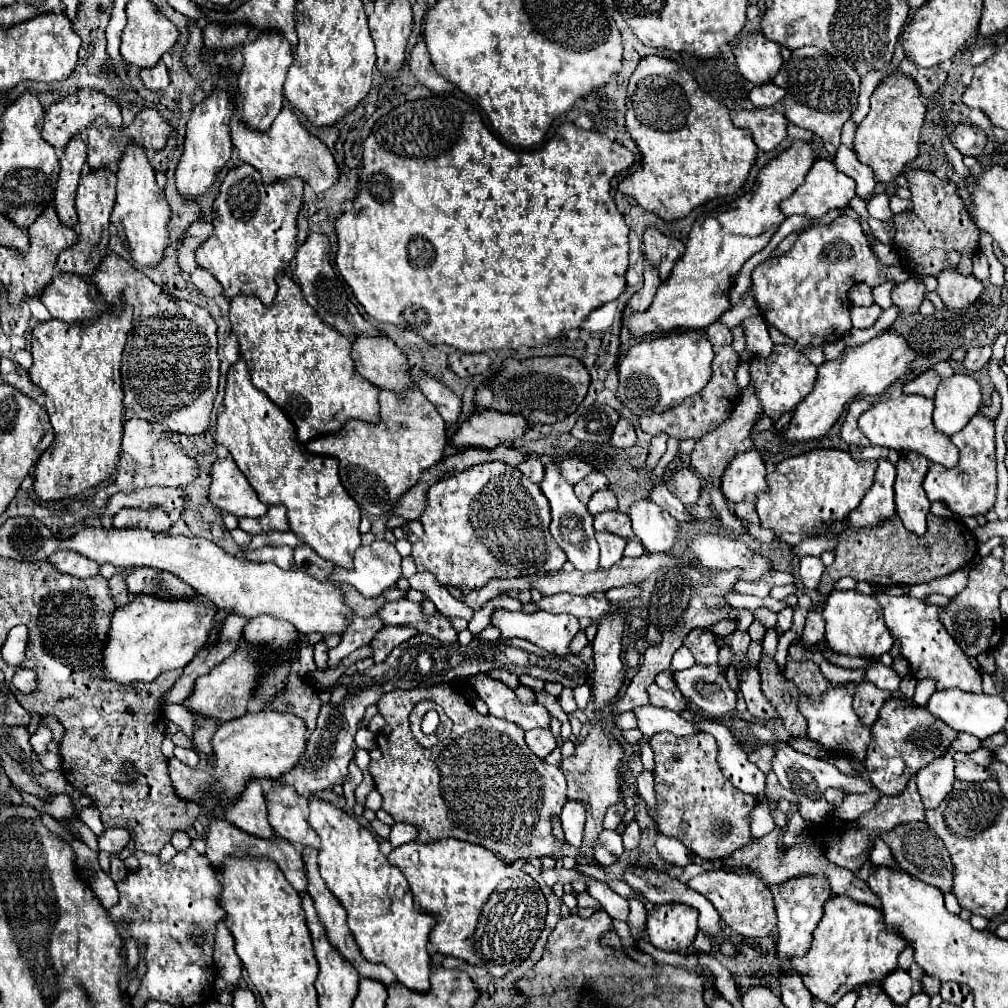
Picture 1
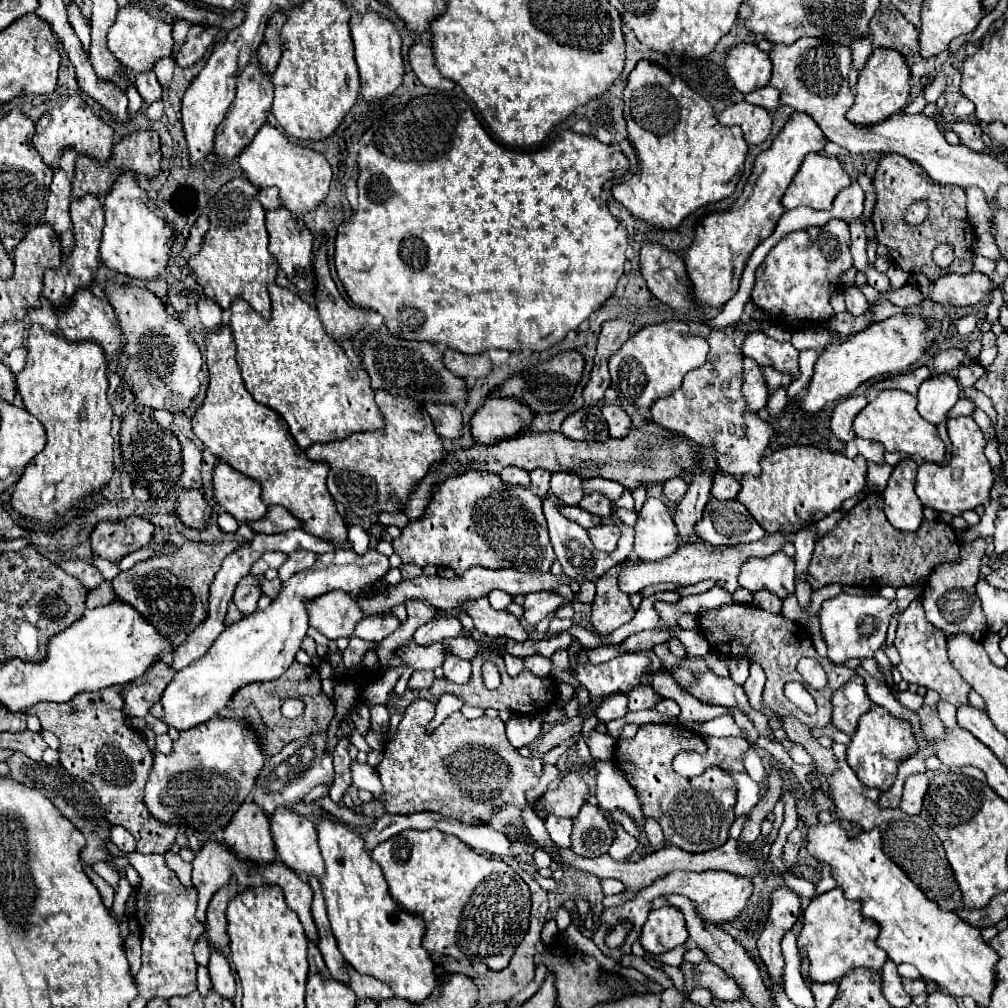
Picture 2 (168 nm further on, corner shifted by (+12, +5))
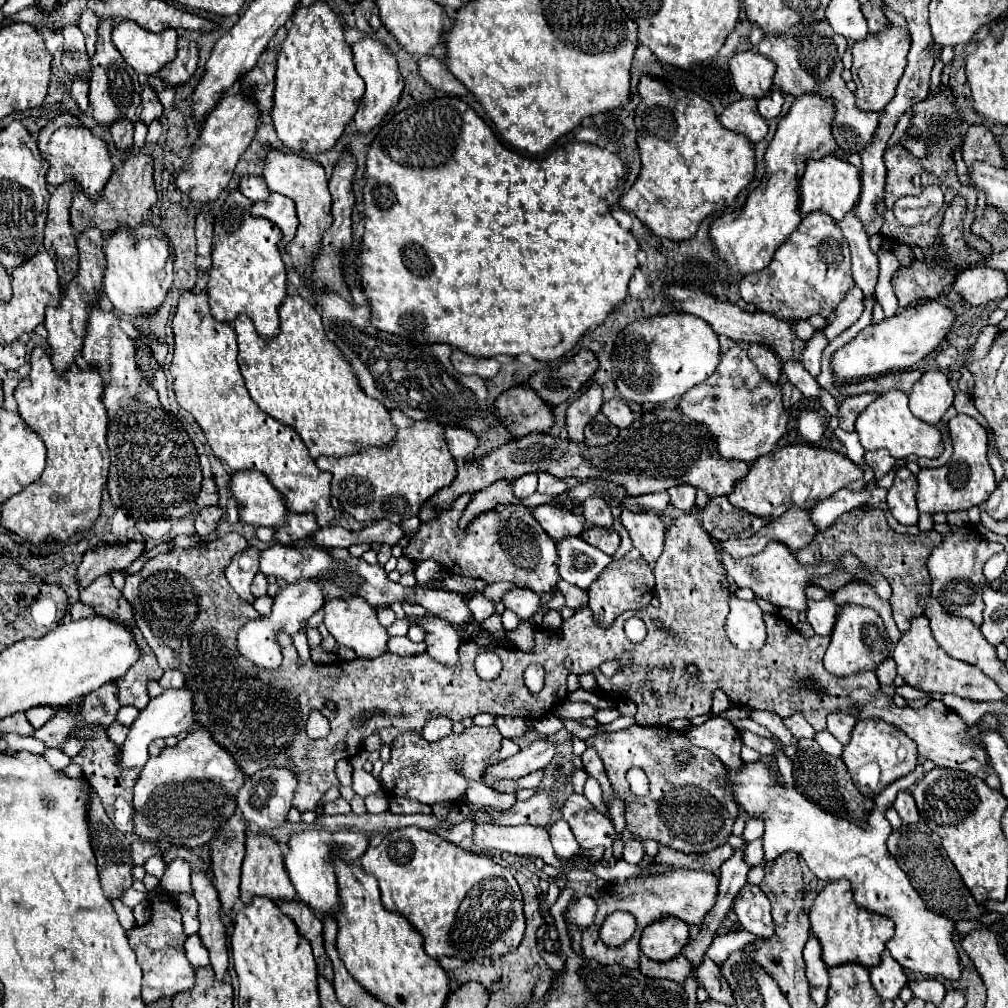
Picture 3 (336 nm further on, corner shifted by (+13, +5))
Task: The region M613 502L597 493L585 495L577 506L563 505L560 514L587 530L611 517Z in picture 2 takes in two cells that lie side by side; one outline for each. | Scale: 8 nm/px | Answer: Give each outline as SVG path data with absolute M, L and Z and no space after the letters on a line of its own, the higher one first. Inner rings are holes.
M597 493L585 495L582 500L580 500L578 506L586 510L586 512L590 512L590 515L599 516L599 519L603 520L611 517L613 510L613 502L610 502L605 496Z
M563 505L559 508L560 514L565 516L567 520L570 520L579 525L579 527L584 528L587 530L592 528L593 526L599 526L604 521L603 519L599 519L599 516L590 515L590 512L586 512L580 506L569 506Z

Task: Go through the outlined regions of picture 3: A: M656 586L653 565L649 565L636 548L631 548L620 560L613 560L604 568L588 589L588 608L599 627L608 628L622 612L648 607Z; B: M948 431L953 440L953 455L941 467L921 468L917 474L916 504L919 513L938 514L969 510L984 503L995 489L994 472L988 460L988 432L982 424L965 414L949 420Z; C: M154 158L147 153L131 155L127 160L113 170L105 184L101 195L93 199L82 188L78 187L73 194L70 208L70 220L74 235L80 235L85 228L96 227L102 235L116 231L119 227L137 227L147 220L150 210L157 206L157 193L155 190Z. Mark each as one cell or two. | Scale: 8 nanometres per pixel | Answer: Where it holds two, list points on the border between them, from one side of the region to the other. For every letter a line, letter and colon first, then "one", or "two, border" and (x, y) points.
A: one
B: one
C: one

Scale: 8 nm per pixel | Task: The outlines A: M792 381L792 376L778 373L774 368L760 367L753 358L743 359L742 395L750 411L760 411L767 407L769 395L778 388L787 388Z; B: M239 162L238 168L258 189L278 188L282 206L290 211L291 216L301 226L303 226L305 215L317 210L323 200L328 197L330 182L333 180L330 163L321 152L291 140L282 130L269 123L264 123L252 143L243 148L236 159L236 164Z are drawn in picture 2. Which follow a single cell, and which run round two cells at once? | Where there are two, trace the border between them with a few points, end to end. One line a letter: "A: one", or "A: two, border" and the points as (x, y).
A: two, border (761, 367), (761, 373), (769, 394)
B: one

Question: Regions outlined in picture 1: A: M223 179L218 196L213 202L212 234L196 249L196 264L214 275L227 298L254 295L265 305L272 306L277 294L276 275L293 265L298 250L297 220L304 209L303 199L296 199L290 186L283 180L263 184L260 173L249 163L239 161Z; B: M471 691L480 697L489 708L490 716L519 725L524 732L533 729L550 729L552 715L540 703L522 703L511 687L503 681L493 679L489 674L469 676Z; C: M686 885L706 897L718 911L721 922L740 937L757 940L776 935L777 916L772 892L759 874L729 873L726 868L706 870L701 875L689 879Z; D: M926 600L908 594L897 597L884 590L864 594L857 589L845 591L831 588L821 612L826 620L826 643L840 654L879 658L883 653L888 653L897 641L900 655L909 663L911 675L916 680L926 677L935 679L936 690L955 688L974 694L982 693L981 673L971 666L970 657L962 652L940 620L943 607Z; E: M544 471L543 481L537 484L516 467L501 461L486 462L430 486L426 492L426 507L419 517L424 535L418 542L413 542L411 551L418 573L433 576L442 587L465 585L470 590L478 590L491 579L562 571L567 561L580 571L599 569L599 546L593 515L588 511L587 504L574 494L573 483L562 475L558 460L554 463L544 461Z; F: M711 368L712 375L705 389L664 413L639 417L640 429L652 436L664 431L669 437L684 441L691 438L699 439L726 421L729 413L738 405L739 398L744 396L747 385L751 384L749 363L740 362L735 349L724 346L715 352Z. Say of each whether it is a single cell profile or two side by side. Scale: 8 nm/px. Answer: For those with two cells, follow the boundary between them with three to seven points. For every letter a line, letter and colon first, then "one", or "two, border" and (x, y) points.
A: one
B: one
C: one
D: two, border (873, 594), (880, 606), (882, 620), (894, 641)
E: two, border (539, 484), (539, 488), (550, 509), (549, 533), (565, 553), (567, 560)
F: two, border (739, 361), (734, 374), (739, 397)

